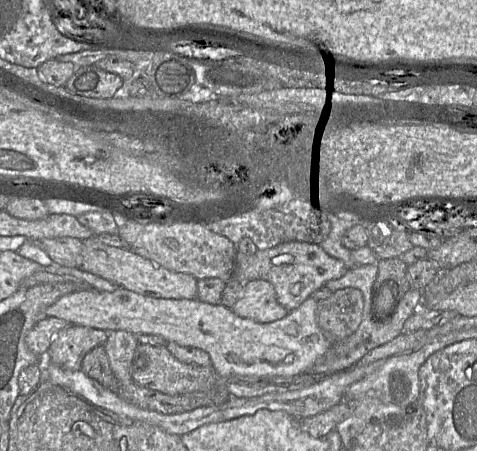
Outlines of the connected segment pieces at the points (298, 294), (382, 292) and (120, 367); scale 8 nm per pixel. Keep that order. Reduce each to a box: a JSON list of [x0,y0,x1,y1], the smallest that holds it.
[[232,241,347,311],[372,258,411,320],[104,330,139,384]]

